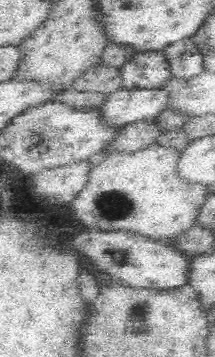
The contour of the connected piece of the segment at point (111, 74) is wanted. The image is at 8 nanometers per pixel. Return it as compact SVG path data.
M99 63L78 76L72 85L72 89L78 91L99 91L100 93L112 93L122 89L122 76L120 67L108 67Z

